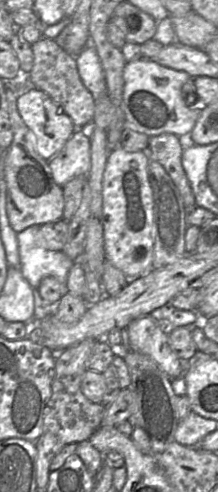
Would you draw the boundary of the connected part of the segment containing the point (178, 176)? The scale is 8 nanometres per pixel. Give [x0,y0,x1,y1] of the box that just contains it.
[149,133,197,215]

